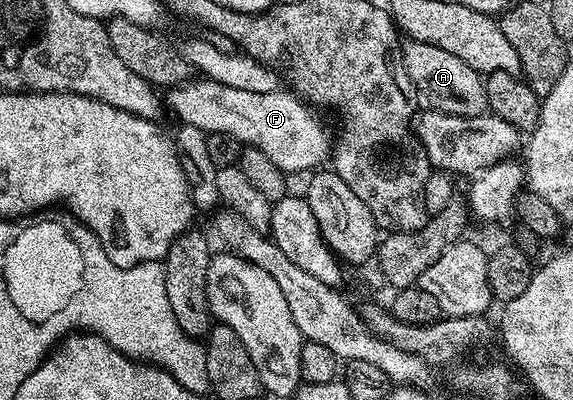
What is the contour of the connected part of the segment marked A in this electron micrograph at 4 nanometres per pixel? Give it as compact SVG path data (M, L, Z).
M402 40L399 45L399 68L407 75L414 90L429 100L430 110L460 117L479 117L488 110L482 74L467 67L463 59L450 55L448 51L439 51L439 47L431 47L431 43Z

